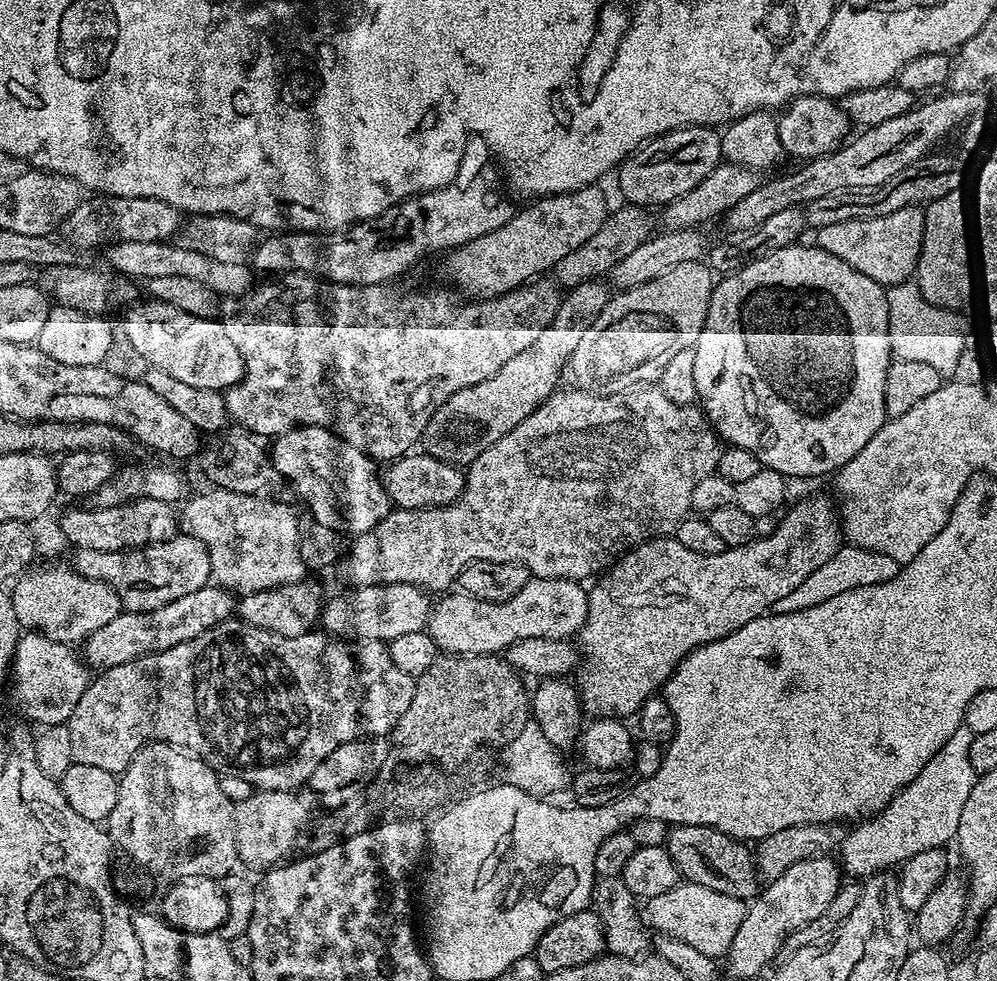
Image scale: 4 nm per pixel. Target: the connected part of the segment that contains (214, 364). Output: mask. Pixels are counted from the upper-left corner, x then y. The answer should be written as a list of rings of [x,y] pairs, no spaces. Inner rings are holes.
[[[156,299],[145,301],[145,304],[133,303],[123,313],[124,321],[118,324],[119,331],[120,328],[124,331],[129,346],[145,360],[145,365],[171,374],[190,386],[215,392],[233,388],[244,377],[242,354],[238,354],[238,346],[230,342],[219,319],[196,318]]]

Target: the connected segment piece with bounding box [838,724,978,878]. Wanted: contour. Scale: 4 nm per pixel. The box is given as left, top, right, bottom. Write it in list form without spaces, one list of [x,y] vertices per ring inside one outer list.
[[[957,725],[950,741],[926,762],[918,777],[908,783],[883,811],[859,821],[845,833],[838,849],[838,860],[841,869],[852,875],[849,877],[870,877],[889,869],[890,864],[902,864],[914,854],[945,847],[946,842],[955,839],[963,805],[978,775],[969,760],[973,738],[968,727]]]

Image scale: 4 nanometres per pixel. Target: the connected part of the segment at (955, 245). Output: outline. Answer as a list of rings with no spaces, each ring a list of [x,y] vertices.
[[[960,190],[950,192],[931,201],[924,208],[924,237],[914,273],[914,282],[926,302],[953,310],[963,309],[963,304],[971,298],[972,272],[974,276],[974,248],[970,243],[970,204],[969,201],[968,204],[964,201],[962,193]]]

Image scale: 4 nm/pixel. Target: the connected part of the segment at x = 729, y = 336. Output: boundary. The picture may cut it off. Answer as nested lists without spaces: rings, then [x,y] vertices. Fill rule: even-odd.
[[[804,243],[788,244],[764,256],[757,256],[741,263],[736,271],[727,273],[723,277],[724,281],[721,284],[719,281],[712,289],[706,322],[692,348],[696,400],[704,417],[712,423],[716,435],[725,445],[750,450],[760,465],[786,478],[824,476],[827,472],[835,474],[858,454],[858,450],[862,450],[862,446],[866,446],[866,442],[870,442],[870,438],[874,438],[874,434],[878,434],[886,419],[884,390],[888,380],[888,366],[893,359],[892,344],[888,340],[888,293],[885,285],[866,278],[866,274],[854,270],[825,248]]]

